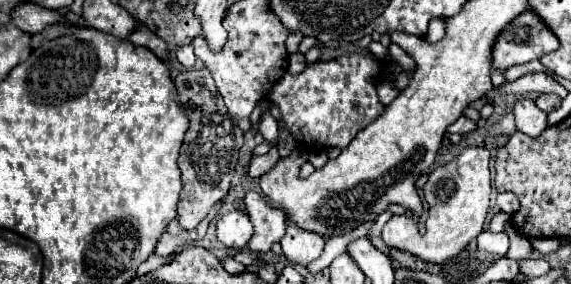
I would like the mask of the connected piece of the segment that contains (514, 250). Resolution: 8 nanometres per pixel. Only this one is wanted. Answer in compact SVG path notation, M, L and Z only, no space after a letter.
M507 219L505 223L505 233L509 235L509 241L511 241L511 249L507 253L507 257L513 257L515 261L521 261L521 259L527 259L529 253L533 251L529 239L525 235L521 235L521 231L515 227L515 223L511 219Z

